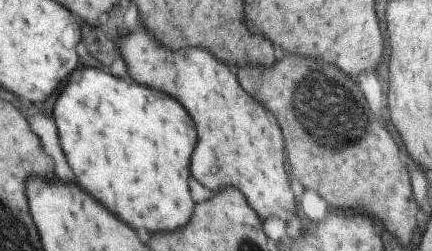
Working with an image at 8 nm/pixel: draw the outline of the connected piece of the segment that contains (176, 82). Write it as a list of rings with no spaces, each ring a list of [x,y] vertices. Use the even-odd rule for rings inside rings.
[[[140,21],[140,27],[140,32],[132,35],[126,33],[120,40],[121,56],[128,62],[132,81],[136,79],[136,82],[142,85],[166,91],[168,95],[176,97],[178,103],[192,117],[198,129],[198,143],[196,143],[196,149],[192,155],[192,167],[190,167],[192,177],[210,191],[224,189],[228,185],[242,189],[242,193],[250,197],[250,205],[254,205],[254,209],[258,209],[258,213],[262,213],[264,219],[278,217],[284,223],[292,221],[296,217],[296,203],[284,173],[284,139],[276,123],[276,117],[252,99],[252,96],[241,86],[240,79],[236,79],[236,73],[232,73],[226,65],[222,65],[222,62],[213,54],[206,53],[204,48],[182,49],[178,53],[172,53],[169,49],[165,49],[165,46],[158,45],[154,41],[152,35],[156,33],[146,31],[143,21]]]

